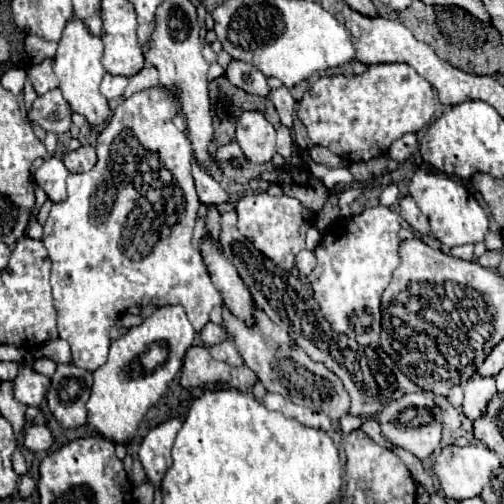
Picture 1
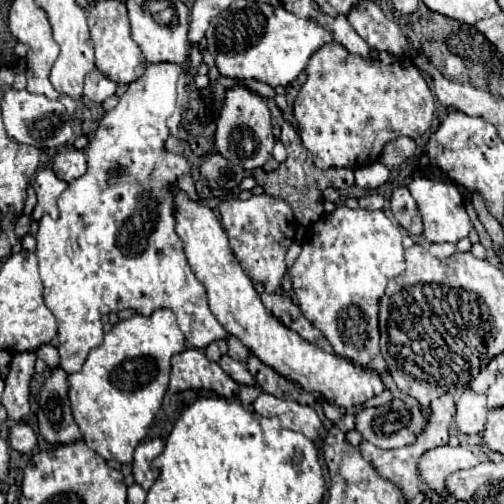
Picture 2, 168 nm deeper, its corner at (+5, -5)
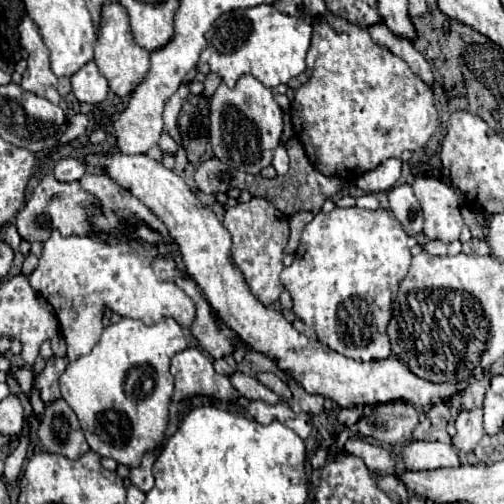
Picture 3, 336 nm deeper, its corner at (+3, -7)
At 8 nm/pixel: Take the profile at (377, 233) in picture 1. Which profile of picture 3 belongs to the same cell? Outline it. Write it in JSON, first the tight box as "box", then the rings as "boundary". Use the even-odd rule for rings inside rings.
{"box":[281,207,411,361],"boundary":[[[335,207],[331,213],[317,213],[303,229],[293,265],[285,267],[281,273],[281,283],[291,293],[295,315],[317,331],[323,345],[345,357],[355,361],[387,359],[391,347],[385,329],[391,319],[391,299],[397,295],[399,283],[411,265],[407,239],[409,235],[403,231],[403,225],[387,209],[365,211],[359,207]]]}

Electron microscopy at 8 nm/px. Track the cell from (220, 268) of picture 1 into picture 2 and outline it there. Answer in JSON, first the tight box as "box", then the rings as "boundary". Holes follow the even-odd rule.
{"box":[171,185,385,409],"boundary":[[[171,185],[171,193],[177,221],[175,231],[183,241],[189,267],[193,275],[205,285],[213,315],[231,335],[235,335],[255,357],[259,357],[279,375],[287,377],[297,387],[309,393],[321,395],[337,407],[347,409],[353,405],[361,405],[367,399],[383,393],[385,385],[377,369],[371,369],[369,365],[357,365],[349,359],[341,359],[339,355],[327,353],[299,337],[295,331],[281,325],[281,321],[277,321],[277,317],[273,317],[273,313],[269,313],[261,303],[261,297],[255,291],[253,281],[241,269],[229,245],[227,233],[221,221],[215,217],[215,213],[207,205],[191,201],[189,195],[181,191],[177,185]]]}

